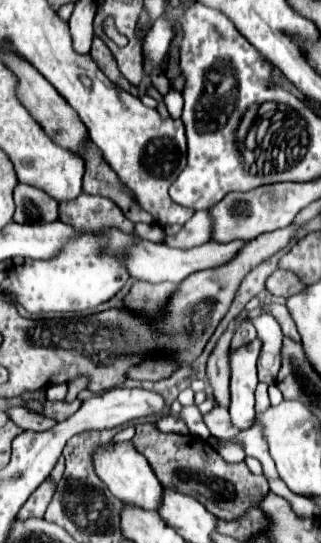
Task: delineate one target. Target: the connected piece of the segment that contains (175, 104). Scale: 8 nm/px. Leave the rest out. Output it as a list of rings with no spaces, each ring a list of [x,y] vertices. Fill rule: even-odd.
[[[170,90],[166,96],[164,96],[164,102],[168,106],[168,112],[172,118],[180,118],[182,114],[182,94],[176,92],[176,90]]]

